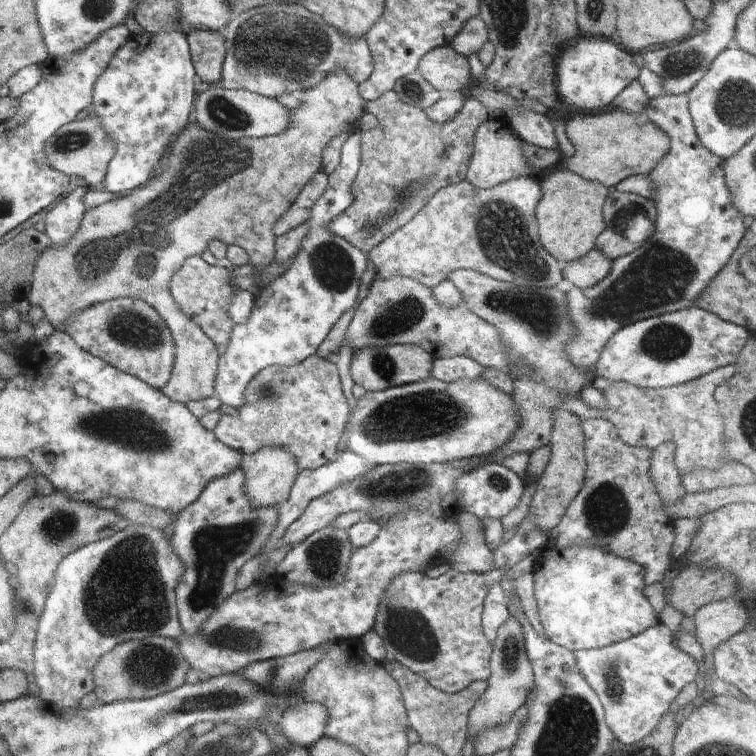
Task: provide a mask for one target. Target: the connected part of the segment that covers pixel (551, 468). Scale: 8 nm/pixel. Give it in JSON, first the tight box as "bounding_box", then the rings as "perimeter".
{"bounding_box":[528,408,586,532],"perimeter":[[[561,408],[554,410],[549,445],[551,446],[550,460],[536,482],[536,491],[528,512],[528,516],[536,522],[536,526],[540,526],[540,530],[546,532],[550,532],[560,523],[584,483],[584,472],[586,472],[584,434],[576,414]]]}

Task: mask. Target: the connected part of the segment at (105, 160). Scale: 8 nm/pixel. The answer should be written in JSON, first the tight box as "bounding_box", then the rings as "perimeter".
{"bounding_box":[45,113,117,191],"perimeter":[[[85,113],[56,130],[45,143],[45,156],[52,169],[68,177],[80,176],[88,183],[87,188],[94,191],[103,190],[102,182],[107,174],[106,166],[114,160],[116,150],[117,143],[113,141],[111,135],[108,136],[101,119],[97,116],[87,116]]]}

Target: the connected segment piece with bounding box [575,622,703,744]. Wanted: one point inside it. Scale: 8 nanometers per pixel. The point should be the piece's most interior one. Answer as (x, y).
(636, 680)

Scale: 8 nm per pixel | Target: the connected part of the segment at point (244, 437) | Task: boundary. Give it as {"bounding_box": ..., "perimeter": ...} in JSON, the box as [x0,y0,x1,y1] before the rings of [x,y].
{"bounding_box":[213,355,350,472],"perimeter":[[[312,355],[292,367],[268,366],[252,376],[242,398],[244,404],[236,408],[238,415],[222,414],[213,430],[216,439],[229,448],[242,455],[266,446],[284,448],[296,458],[299,472],[316,470],[335,458],[350,410],[334,363]]]}

